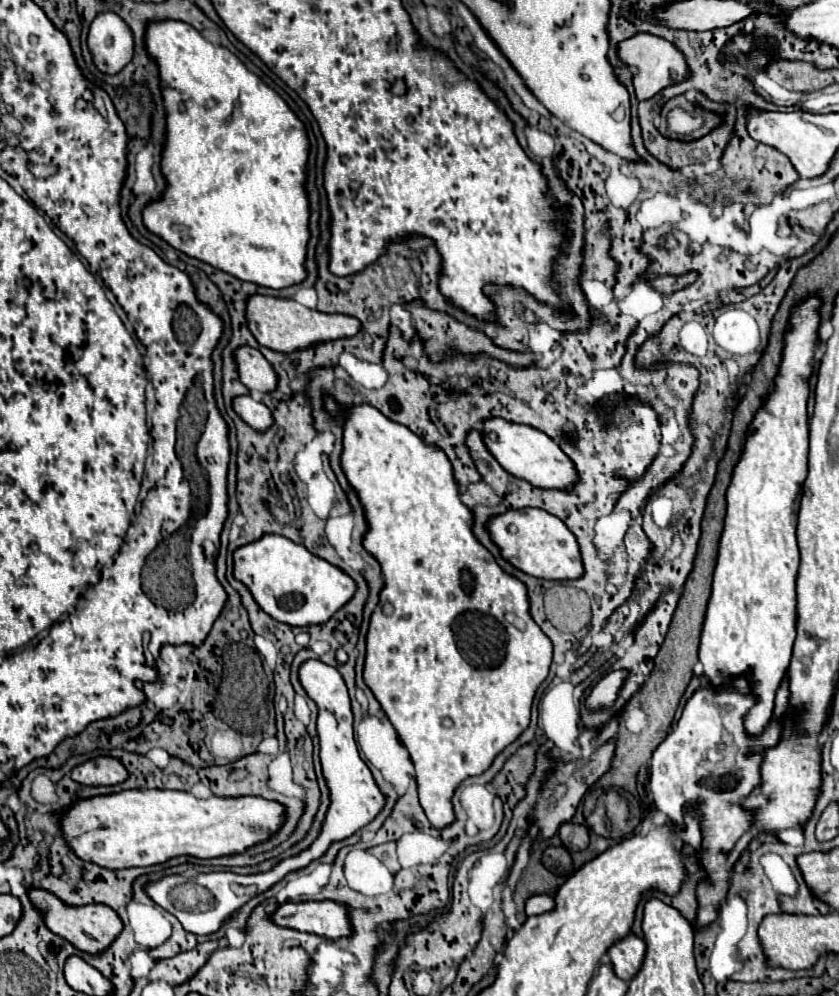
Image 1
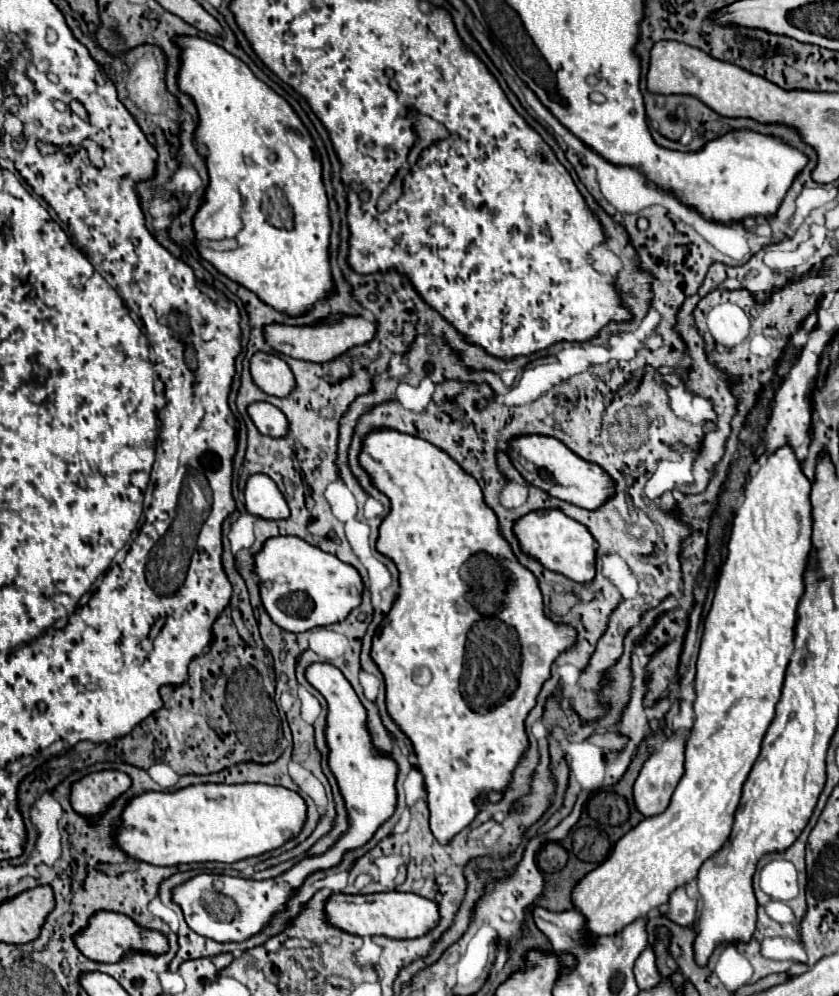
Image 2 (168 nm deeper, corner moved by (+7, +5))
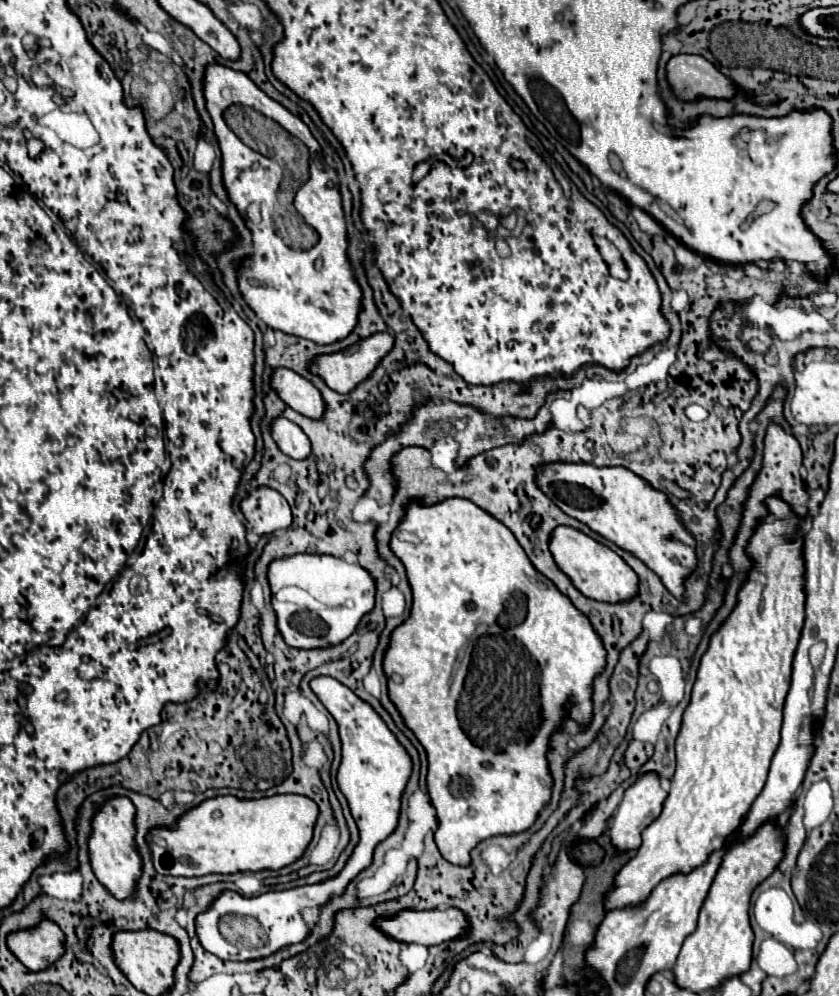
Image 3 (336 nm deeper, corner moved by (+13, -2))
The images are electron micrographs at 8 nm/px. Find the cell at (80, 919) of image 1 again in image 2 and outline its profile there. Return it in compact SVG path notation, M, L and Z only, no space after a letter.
M110 911L94 913L90 917L86 929L80 929L74 935L74 943L76 943L76 947L80 949L82 955L86 955L92 961L102 961L102 963L116 963L130 949L150 951L150 953L156 953L156 955L168 951L168 941L166 941L166 937L162 933L142 929L130 917L126 917L122 913L110 913Z

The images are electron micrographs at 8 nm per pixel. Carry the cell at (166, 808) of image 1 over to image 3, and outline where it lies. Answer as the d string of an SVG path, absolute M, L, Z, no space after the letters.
M276 794L258 800L218 796L186 812L176 828L154 828L148 834L154 868L170 876L206 876L280 870L308 848L318 818L318 804L298 794Z

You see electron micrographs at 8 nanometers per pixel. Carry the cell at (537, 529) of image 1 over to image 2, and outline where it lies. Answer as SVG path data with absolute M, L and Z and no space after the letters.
M558 509L530 511L530 513L526 513L526 517L520 517L514 521L512 531L520 543L522 553L536 559L546 569L560 573L578 583L592 581L592 577L596 573L596 569L594 569L594 559L596 559L594 539L584 525L566 517L562 511L558 511Z

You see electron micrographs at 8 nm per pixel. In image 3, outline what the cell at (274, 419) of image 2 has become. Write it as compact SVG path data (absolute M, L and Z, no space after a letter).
M286 418L274 420L272 438L280 446L280 450L294 460L306 460L312 454L312 446L310 446L310 440L304 434L304 430Z

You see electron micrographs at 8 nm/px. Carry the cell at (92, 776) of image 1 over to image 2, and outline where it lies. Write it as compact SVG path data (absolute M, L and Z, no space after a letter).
M116 769L94 771L72 785L70 803L78 813L96 817L108 807L108 803L112 803L128 787L130 777L122 771Z

